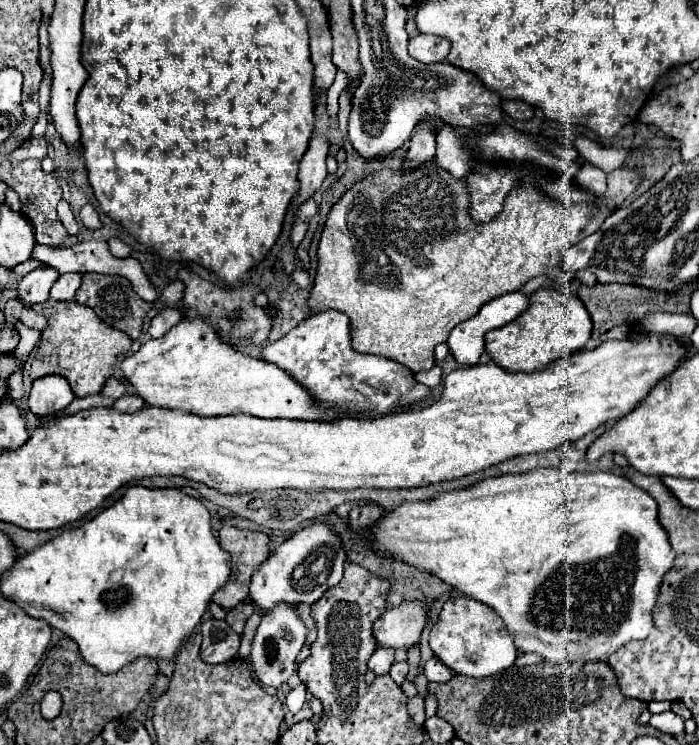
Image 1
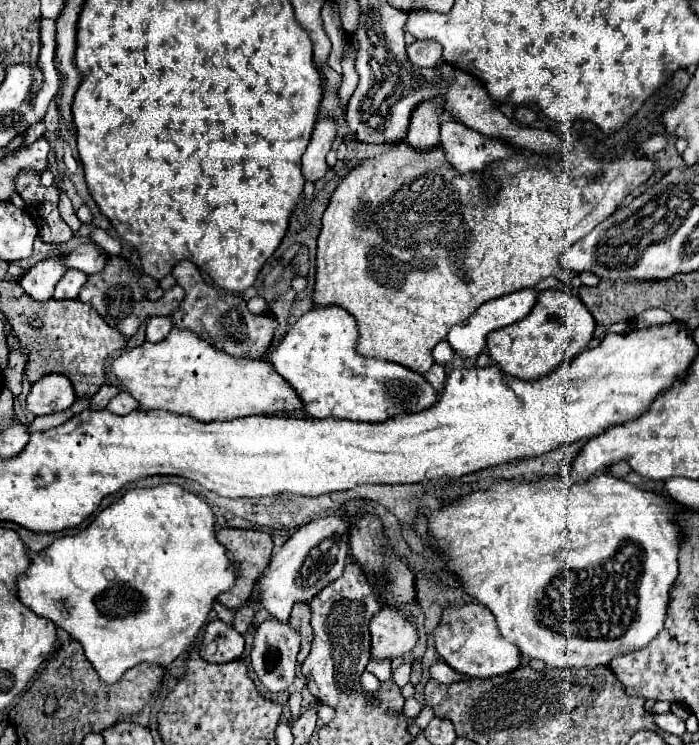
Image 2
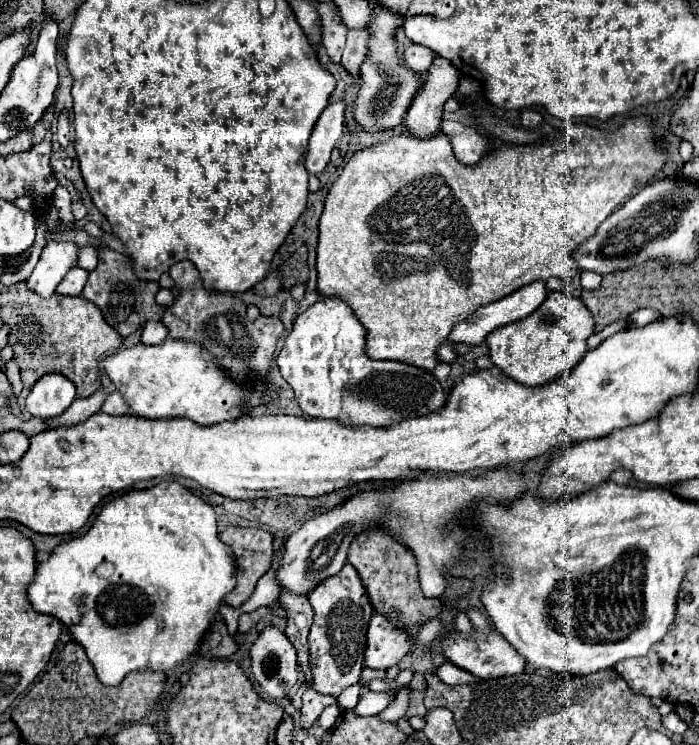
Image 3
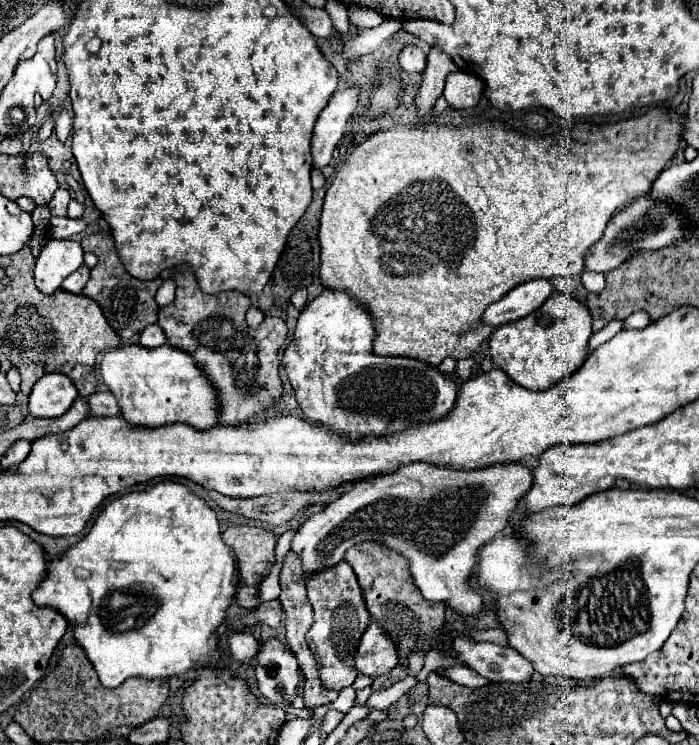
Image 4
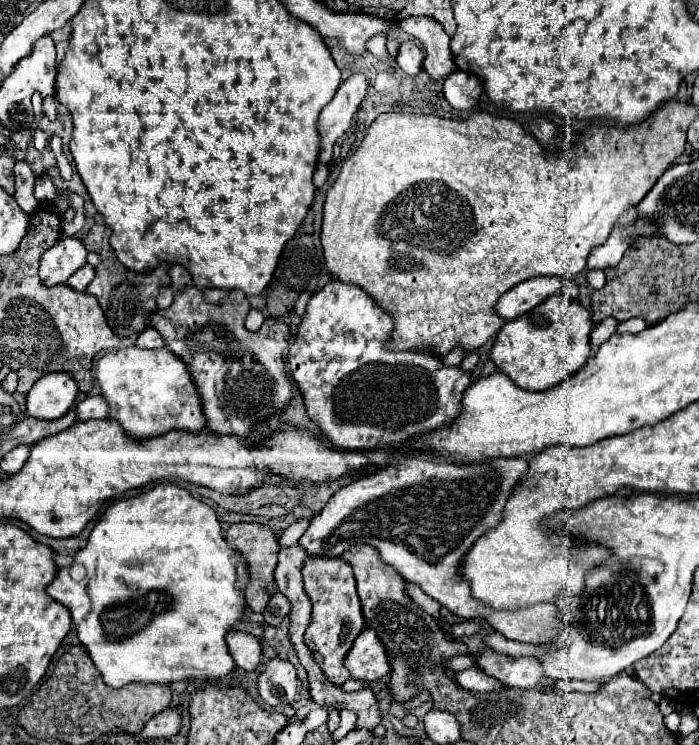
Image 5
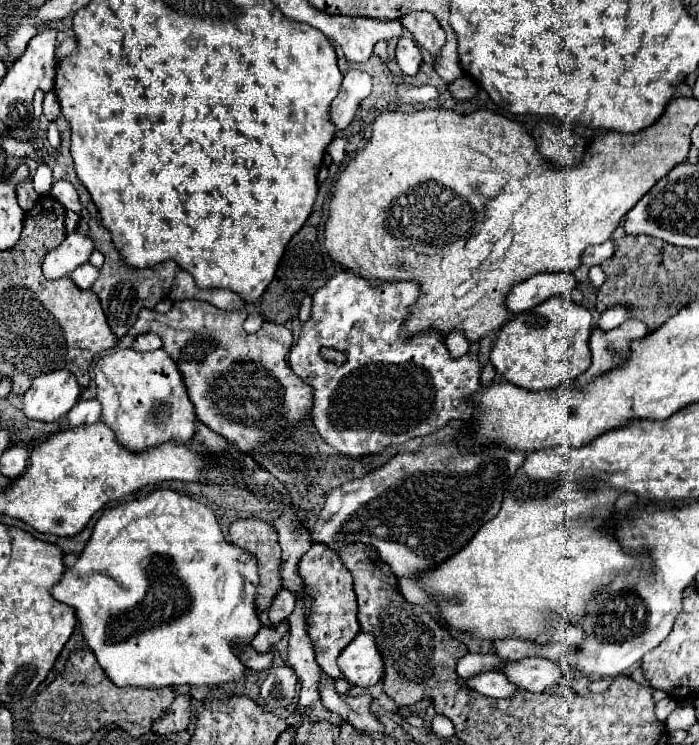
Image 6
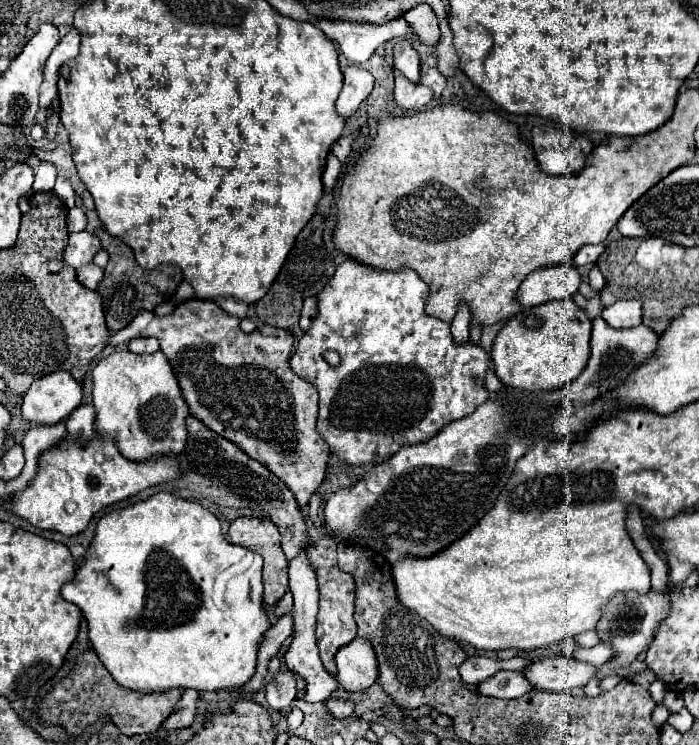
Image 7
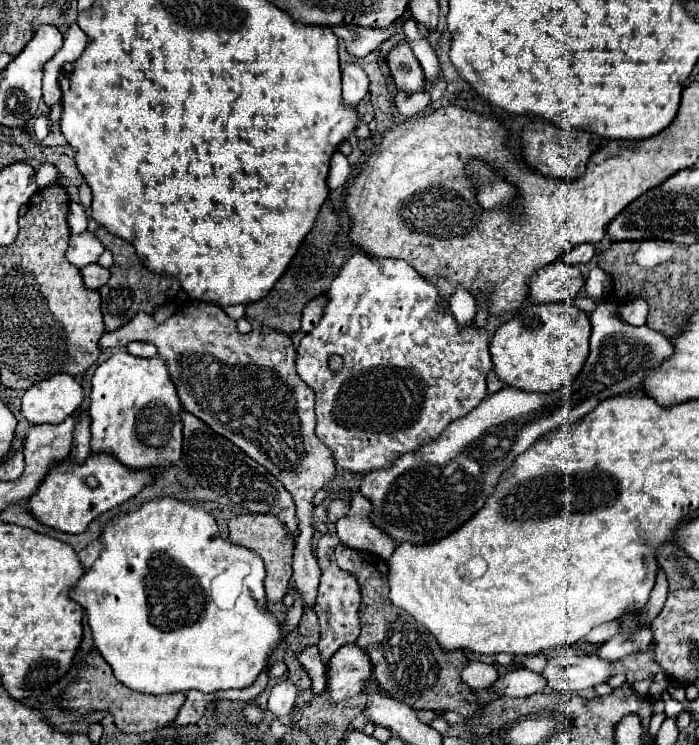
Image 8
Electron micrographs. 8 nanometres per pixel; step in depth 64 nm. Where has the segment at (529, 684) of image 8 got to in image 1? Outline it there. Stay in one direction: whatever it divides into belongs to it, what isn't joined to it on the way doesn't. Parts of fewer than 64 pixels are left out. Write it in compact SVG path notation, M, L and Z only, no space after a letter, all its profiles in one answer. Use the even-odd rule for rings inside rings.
M430 658L424 664L424 676L430 682L444 682L444 680L450 680L452 678L452 670L446 668L438 658Z

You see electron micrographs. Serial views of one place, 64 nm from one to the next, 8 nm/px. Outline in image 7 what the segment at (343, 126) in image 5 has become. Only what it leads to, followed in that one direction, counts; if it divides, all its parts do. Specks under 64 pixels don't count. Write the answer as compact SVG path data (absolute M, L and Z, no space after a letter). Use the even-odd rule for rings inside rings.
M348 66L344 70L344 88L336 100L336 114L342 120L348 120L358 106L368 98L374 86L374 76L360 68L360 66Z

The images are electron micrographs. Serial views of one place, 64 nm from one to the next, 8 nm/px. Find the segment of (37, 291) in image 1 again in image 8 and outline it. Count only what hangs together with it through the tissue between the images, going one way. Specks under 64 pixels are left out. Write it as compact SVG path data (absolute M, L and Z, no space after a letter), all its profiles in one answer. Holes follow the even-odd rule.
M82 232L76 236L70 236L70 246L66 252L66 258L76 268L84 268L86 264L92 264L98 260L98 256L104 252L102 242L92 232Z

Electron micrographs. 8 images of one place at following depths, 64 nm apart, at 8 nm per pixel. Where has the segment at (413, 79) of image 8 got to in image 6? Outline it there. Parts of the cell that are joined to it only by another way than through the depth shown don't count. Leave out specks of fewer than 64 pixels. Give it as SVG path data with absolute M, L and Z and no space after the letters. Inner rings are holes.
M400 38L398 48L396 48L396 62L404 74L416 76L416 72L420 70L420 64L422 64L422 56L412 38Z

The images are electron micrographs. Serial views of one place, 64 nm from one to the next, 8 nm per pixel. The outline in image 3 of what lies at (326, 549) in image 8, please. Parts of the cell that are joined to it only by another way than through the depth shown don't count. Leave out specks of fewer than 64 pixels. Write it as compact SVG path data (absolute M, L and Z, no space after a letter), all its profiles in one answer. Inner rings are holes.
M346 564L338 576L324 580L312 590L308 602L314 610L314 622L310 628L310 666L314 688L320 694L330 694L334 698L352 684L358 682L364 668L364 650L366 650L366 630L374 614L374 608L368 600L366 588L352 564Z

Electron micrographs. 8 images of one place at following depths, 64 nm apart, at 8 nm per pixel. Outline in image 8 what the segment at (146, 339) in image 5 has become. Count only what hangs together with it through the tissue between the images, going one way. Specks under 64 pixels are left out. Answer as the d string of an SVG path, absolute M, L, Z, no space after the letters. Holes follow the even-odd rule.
M130 342L126 348L132 356L140 356L140 358L152 358L158 352L152 342Z

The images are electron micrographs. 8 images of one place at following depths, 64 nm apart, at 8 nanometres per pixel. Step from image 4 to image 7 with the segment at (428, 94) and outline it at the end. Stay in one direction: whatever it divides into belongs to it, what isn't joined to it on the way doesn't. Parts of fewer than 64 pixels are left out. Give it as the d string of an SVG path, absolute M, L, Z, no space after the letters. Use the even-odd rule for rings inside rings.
M416 6L416 8L408 10L402 18L418 34L422 44L434 46L440 42L440 28L438 28L434 12L428 6Z

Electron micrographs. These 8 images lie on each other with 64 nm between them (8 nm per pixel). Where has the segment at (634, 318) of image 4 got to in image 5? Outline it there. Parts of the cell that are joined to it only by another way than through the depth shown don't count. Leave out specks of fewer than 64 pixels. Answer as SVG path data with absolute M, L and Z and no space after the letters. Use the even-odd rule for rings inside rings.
M634 316L634 318L630 318L630 320L620 322L620 324L618 324L618 332L620 332L620 334L622 334L622 332L642 332L646 326L648 326L648 324L646 324L646 320L644 320L642 316Z

